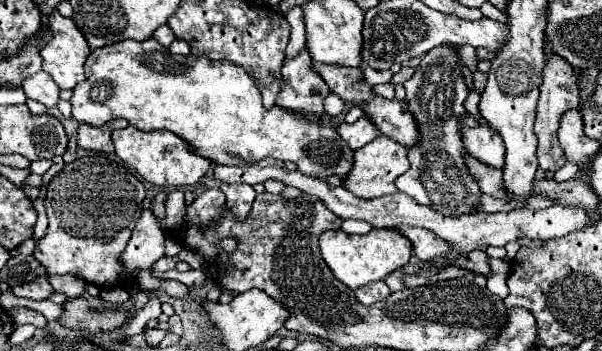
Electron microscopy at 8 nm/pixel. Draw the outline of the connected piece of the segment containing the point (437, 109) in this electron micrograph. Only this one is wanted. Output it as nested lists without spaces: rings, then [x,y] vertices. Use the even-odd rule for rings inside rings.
[[[439,45],[435,49],[431,49],[425,59],[419,63],[419,69],[415,71],[415,75],[405,83],[405,91],[407,91],[407,101],[409,101],[409,109],[417,113],[417,123],[419,123],[419,131],[421,131],[421,141],[417,147],[413,147],[409,151],[409,171],[399,175],[395,179],[395,187],[401,193],[407,193],[409,197],[413,197],[417,203],[427,205],[431,209],[437,209],[439,213],[445,215],[463,215],[463,213],[471,213],[473,207],[479,205],[479,195],[481,189],[477,189],[477,183],[473,181],[473,177],[469,177],[469,171],[465,169],[465,161],[463,161],[463,141],[461,141],[461,123],[459,117],[467,113],[467,109],[463,107],[465,97],[469,95],[461,69],[457,67],[457,53],[453,51],[453,47],[449,45]]]

